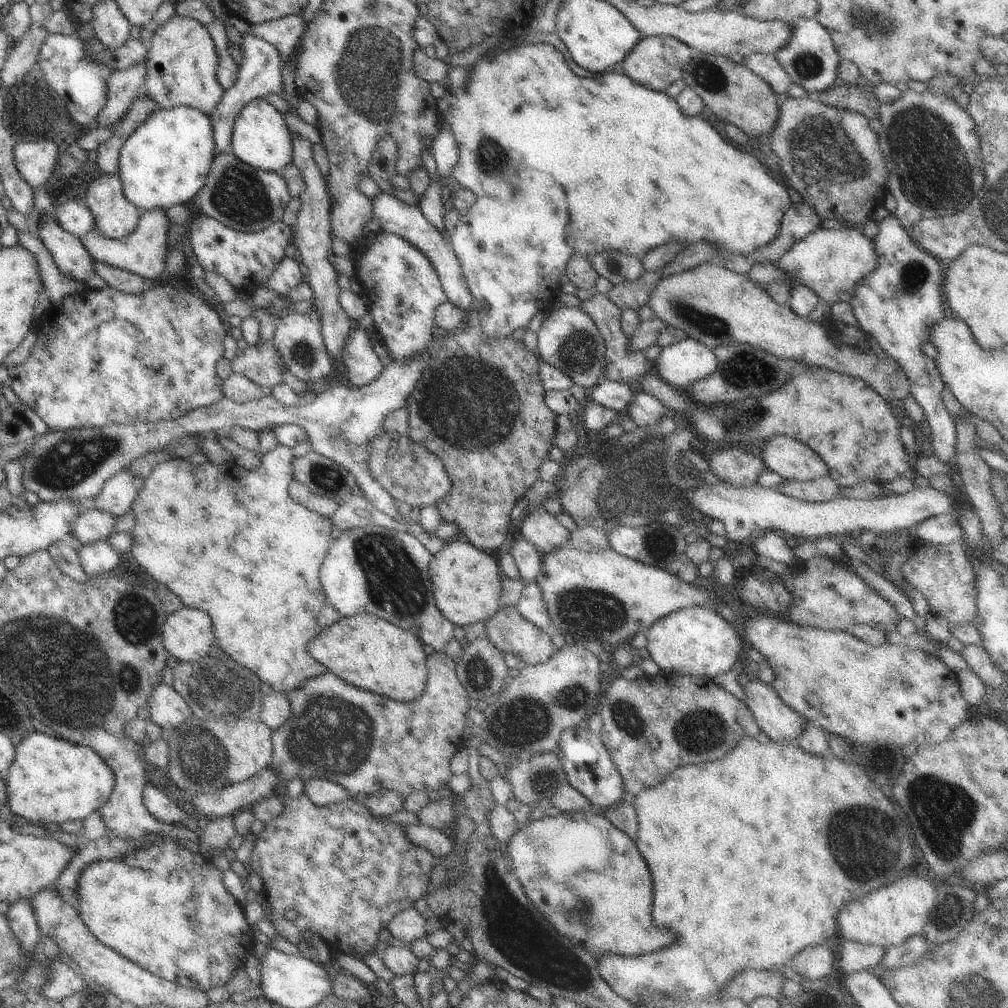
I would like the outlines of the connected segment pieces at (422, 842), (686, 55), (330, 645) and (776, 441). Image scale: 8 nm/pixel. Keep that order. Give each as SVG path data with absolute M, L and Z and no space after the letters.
M406 824L404 832L410 842L424 847L432 854L434 860L448 856L454 849L454 841L444 831L430 828L425 824Z
M656 35L641 38L640 42L632 48L632 52L622 60L622 70L626 76L629 76L636 84L662 92L672 85L676 80L682 79L686 64L692 60L695 50L684 44L681 40L670 35Z
M373 614L341 618L308 644L308 652L344 682L396 701L414 702L426 688L424 644L414 634Z
M772 436L760 455L766 467L784 479L808 482L829 474L828 466L816 452L790 436Z

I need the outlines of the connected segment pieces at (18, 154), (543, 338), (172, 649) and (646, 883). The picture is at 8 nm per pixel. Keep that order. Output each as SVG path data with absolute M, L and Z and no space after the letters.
M54 140L19 142L14 147L16 168L33 189L46 187L46 180L52 178L50 174L56 170L61 151Z
M581 306L561 308L546 313L545 321L537 332L537 355L550 366L562 370L576 386L596 387L602 380L602 364L605 364L605 342L594 320L582 310Z
M190 607L168 615L162 636L164 648L179 661L202 660L215 644L210 620L203 610L190 610Z
M599 811L565 812L520 826L510 838L505 854L528 900L538 906L540 914L556 926L562 936L580 942L588 948L586 952L593 952L597 959L607 954L638 956L672 944L674 936L652 926L652 876L634 844L635 841Z

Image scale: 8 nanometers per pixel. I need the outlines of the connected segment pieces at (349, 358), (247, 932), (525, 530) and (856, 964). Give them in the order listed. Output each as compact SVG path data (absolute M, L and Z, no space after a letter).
M352 328L344 342L342 360L348 372L348 380L356 388L372 384L384 370L384 361L374 351L375 342L366 330Z
M158 836L158 840L154 844L148 844L148 846L146 844L142 846L140 841L140 848L136 852L126 854L122 858L98 860L98 862L88 864L84 868L80 880L78 880L78 888L76 888L78 898L75 899L73 905L76 907L80 918L82 918L82 922L86 924L86 928L92 932L98 942L108 946L110 950L118 952L120 956L132 960L134 964L138 964L140 968L144 968L144 970L148 970L152 974L206 993L206 990L210 990L210 988L224 986L228 980L239 972L238 968L244 965L256 941L251 931L251 925L246 920L243 905L224 887L222 877L223 871L215 867L210 858L204 857L200 852L192 853L189 849L180 846L178 839Z
M534 507L524 518L517 536L524 537L530 544L537 546L542 554L567 545L570 531L560 523L556 515L542 507Z
M843 939L840 942L842 952L839 967L843 974L873 970L879 965L884 952L886 952L886 949L882 948L882 946L865 945Z

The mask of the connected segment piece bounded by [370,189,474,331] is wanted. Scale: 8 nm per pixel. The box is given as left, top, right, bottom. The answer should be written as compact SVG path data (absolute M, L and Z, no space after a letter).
M382 190L374 198L370 198L372 202L372 219L378 220L382 231L398 234L402 238L408 240L412 246L416 246L422 250L424 256L428 256L432 264L434 264L434 270L438 272L442 288L447 296L448 302L451 302L454 306L458 306L458 310L462 310L462 316L464 323L459 330L463 327L468 327L468 318L470 308L474 305L473 296L467 288L467 284L460 268L460 262L452 250L451 242L448 242L440 230L437 230L420 211L420 207L410 206L398 199L394 194Z

